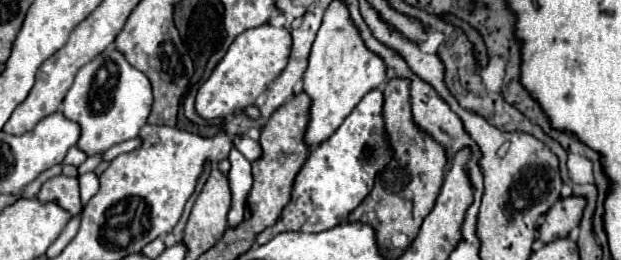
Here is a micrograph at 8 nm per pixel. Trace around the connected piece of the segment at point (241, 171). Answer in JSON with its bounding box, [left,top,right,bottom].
[227,149,253,227]

